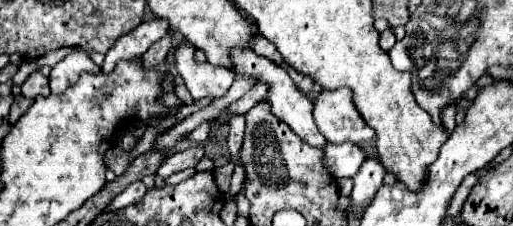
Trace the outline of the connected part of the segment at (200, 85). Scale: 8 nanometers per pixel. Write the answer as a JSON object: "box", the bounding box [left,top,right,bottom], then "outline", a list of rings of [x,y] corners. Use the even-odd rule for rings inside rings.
{"box":[175,43,233,99],"outline":[[[183,43],[175,49],[175,67],[185,79],[189,93],[195,99],[201,97],[223,97],[233,83],[233,75],[225,67],[215,67],[209,63],[195,63],[193,61],[195,47],[191,43]]]}

